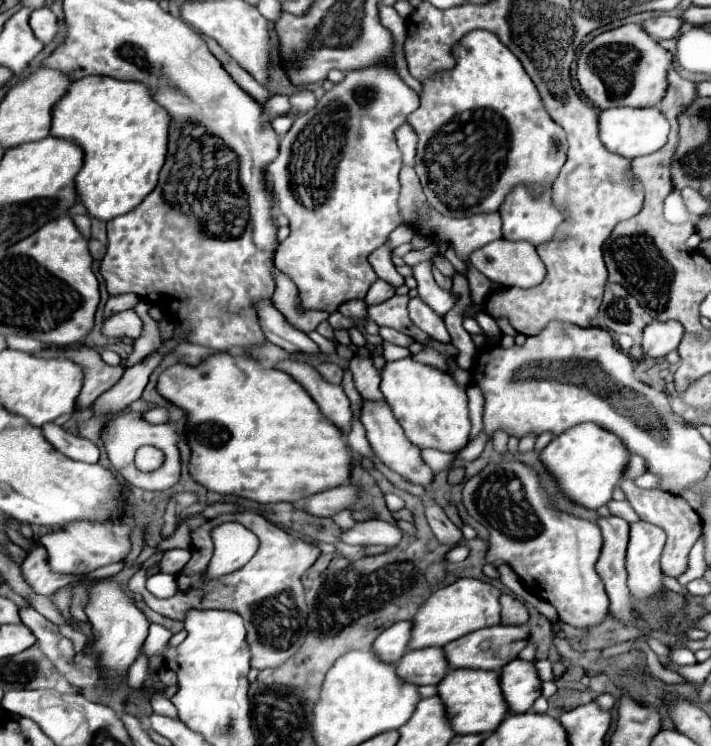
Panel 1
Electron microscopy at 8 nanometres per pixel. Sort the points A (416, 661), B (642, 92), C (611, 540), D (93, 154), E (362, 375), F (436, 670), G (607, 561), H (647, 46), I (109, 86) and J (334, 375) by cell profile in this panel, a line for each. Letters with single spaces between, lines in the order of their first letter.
A F
B H
C G
D I
E
J

